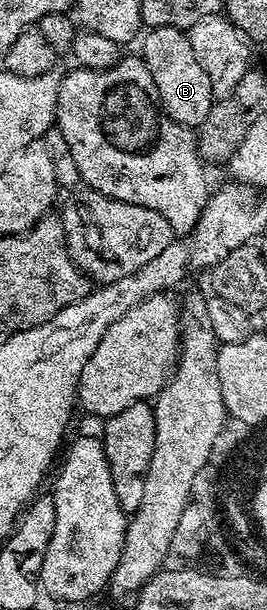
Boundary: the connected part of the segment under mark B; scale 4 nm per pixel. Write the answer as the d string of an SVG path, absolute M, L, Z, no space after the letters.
M153 27L146 34L142 36L141 58L153 77L153 85L157 85L161 110L181 126L198 129L209 117L213 96L205 69L193 57L193 45L189 45L186 34L178 27Z

